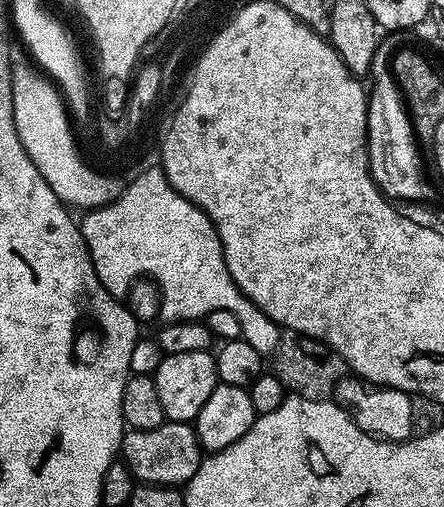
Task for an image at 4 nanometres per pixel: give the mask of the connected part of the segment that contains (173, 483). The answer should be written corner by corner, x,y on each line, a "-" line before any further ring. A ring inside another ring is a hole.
164,421
158,428
149,430
125,429
124,438
120,442
119,457
127,464
132,477
137,483
150,486
171,486
173,488
183,487
198,472
202,461
202,447
196,435
195,425
191,422
169,422

